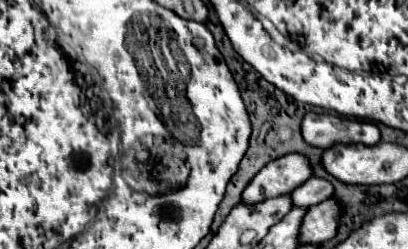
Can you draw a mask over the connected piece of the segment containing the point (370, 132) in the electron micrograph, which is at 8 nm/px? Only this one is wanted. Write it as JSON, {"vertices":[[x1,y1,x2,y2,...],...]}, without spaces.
{"vertices":[[329,112,305,114,301,132,309,144,321,148,331,148,335,144,351,144,351,142,373,146,381,140,381,130,375,122,343,118,339,114,329,114]]}

